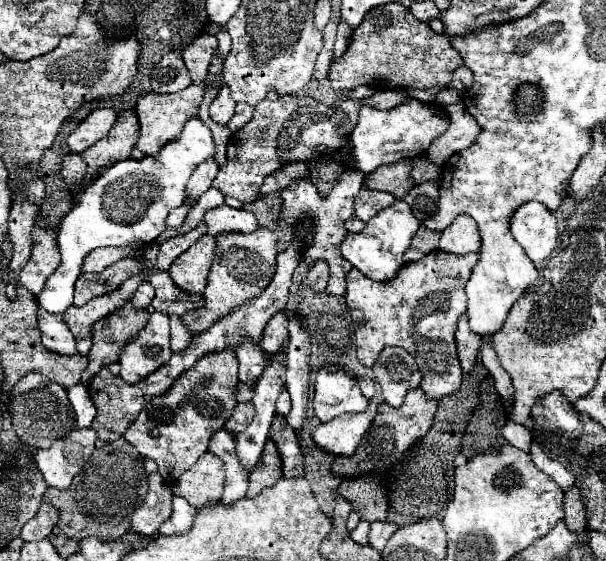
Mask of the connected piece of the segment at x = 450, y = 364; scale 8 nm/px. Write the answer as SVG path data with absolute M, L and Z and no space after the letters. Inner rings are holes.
M435 250L427 254L425 258L417 262L405 264L393 280L387 282L375 282L365 278L359 270L351 270L345 278L347 292L345 302L355 326L355 344L357 344L357 358L365 366L373 366L377 356L385 346L401 346L405 348L417 362L423 382L421 388L425 396L439 400L443 396L449 396L459 390L461 386L461 366L457 362L457 348L453 342L453 330L457 328L457 318L467 310L467 296L465 296L465 284L471 276L473 266L477 264L477 254L449 254L443 250Z

